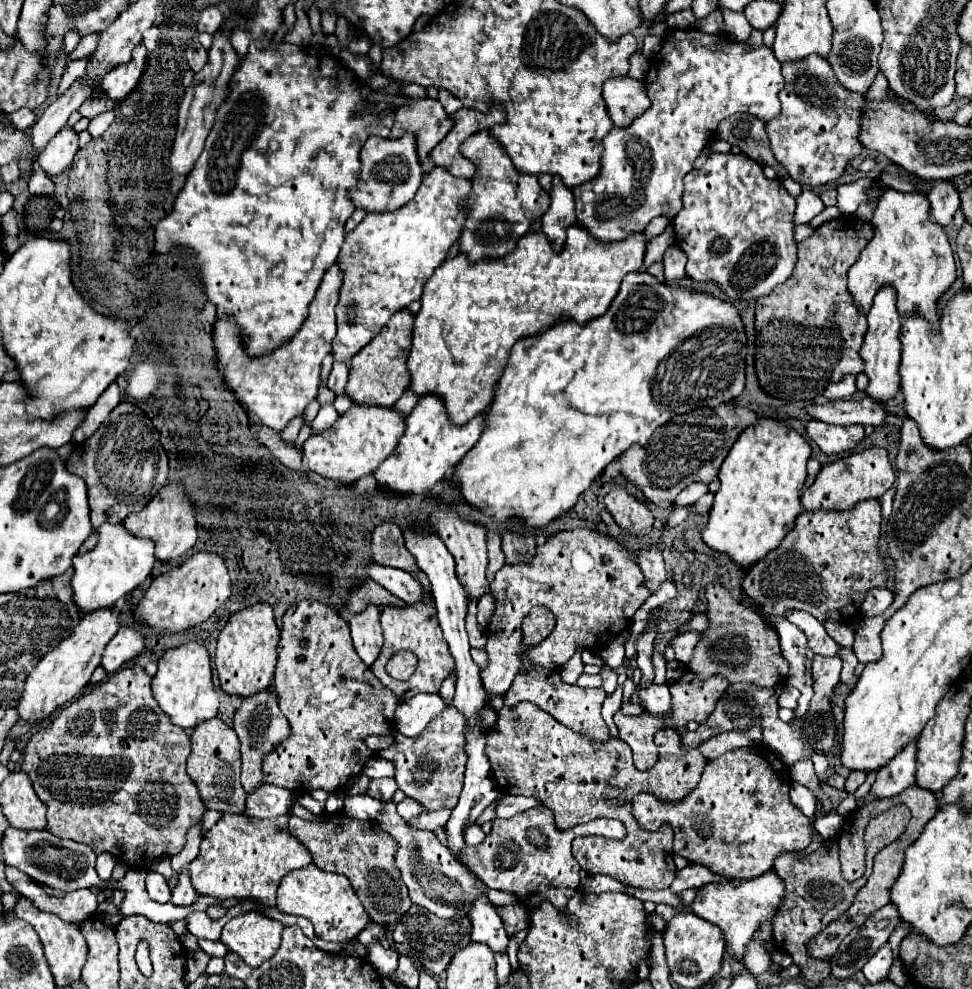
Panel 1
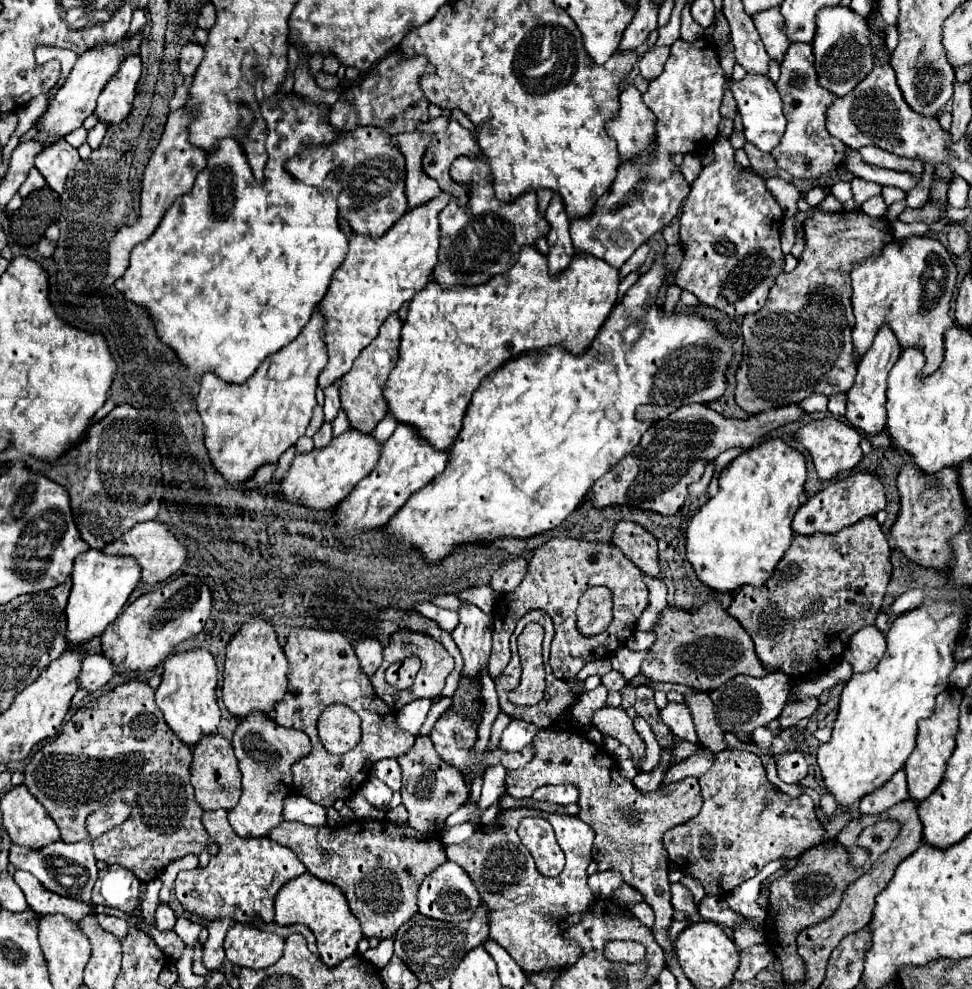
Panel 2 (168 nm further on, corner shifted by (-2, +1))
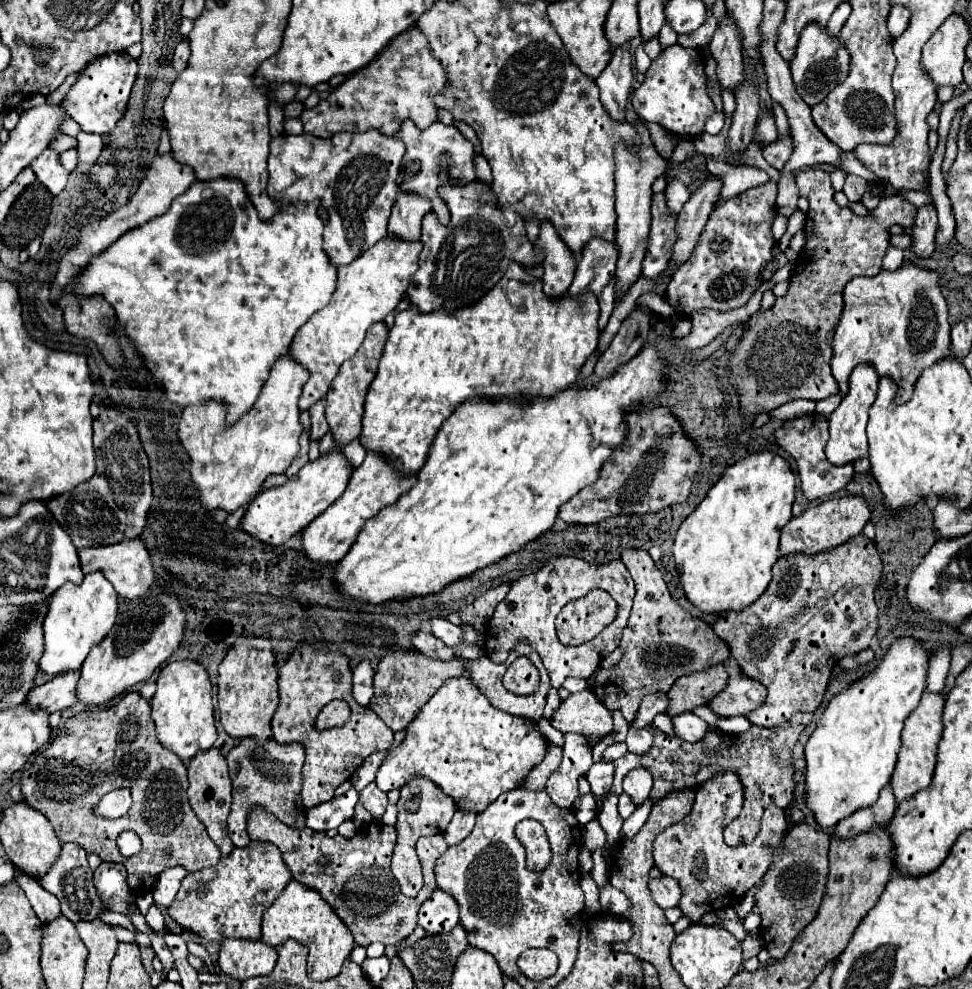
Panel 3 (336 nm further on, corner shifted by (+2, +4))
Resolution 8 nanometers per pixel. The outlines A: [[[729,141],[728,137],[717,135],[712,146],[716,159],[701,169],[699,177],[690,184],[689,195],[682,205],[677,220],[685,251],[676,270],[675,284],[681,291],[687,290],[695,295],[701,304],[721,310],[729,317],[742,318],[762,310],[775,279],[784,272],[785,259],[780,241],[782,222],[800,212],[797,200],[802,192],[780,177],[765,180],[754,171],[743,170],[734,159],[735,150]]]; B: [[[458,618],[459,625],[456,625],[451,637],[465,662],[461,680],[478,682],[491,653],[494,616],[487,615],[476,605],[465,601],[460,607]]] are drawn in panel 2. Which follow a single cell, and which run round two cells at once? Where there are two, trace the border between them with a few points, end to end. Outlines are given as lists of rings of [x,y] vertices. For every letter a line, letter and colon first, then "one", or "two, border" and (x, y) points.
A: two, border (766, 180), (766, 188), (782, 209), (784, 217)
B: one

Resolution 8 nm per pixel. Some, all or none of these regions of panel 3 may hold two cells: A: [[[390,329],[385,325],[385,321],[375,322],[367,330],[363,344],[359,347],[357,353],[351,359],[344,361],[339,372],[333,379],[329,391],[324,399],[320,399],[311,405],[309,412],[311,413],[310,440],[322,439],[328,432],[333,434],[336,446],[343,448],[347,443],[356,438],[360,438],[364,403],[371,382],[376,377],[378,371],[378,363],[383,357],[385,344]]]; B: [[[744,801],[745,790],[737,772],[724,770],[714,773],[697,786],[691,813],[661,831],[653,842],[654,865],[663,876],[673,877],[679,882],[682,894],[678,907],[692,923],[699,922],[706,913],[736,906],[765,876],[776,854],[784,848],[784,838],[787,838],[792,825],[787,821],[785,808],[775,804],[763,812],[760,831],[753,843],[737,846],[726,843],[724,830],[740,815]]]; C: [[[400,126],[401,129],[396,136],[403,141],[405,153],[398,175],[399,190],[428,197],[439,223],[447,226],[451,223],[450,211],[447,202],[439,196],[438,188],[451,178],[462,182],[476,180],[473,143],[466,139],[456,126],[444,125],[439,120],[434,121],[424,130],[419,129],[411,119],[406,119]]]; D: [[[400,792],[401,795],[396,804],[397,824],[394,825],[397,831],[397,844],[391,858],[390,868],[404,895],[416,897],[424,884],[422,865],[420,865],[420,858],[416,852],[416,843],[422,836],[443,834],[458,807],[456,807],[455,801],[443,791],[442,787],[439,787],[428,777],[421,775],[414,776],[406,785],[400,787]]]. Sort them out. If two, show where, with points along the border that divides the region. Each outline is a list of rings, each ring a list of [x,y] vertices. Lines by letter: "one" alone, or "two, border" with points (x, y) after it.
A: two, border (324, 399), (324, 415), (330, 431)
B: one
C: one
D: one

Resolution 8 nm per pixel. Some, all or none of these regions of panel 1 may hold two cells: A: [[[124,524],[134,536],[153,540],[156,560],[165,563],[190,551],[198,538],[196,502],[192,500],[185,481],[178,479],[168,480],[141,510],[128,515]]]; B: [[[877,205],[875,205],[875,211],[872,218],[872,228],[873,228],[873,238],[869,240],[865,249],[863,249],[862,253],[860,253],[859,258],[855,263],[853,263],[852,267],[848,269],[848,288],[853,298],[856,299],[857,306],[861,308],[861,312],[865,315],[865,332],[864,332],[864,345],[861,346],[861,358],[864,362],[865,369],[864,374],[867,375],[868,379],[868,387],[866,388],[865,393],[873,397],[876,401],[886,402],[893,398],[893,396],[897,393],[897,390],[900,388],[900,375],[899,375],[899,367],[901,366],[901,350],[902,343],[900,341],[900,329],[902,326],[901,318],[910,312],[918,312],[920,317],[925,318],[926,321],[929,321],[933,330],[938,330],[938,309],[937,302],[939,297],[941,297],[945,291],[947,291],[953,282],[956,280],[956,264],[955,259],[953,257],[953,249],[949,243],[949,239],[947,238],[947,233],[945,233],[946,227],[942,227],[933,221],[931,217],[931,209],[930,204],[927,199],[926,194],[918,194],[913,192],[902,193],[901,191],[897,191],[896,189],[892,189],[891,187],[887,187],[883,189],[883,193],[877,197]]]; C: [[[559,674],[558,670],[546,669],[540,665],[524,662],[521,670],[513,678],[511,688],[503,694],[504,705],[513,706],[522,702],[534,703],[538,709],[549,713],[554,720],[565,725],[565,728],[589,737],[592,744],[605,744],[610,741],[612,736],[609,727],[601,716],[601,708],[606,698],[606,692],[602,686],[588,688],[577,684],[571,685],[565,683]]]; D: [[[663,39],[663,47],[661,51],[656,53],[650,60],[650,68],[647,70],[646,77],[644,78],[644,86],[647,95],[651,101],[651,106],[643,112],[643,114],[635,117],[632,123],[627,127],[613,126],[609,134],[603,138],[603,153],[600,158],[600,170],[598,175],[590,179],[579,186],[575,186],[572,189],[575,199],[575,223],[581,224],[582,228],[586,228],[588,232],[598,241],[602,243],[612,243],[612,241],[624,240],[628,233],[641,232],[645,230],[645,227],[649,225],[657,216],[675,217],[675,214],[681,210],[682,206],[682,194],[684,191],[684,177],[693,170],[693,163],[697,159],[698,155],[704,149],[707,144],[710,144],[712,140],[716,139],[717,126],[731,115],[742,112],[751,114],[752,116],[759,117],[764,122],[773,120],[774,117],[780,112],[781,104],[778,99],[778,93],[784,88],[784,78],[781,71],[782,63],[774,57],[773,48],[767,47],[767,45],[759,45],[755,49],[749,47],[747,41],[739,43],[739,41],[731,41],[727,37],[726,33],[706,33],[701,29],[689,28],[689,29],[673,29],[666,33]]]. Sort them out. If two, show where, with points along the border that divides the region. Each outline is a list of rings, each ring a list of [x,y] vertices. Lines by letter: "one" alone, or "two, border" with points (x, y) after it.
A: one
B: two, border (865, 315), (874, 295), (885, 284), (889, 284), (896, 292), (896, 308), (902, 316)
C: one
D: one

